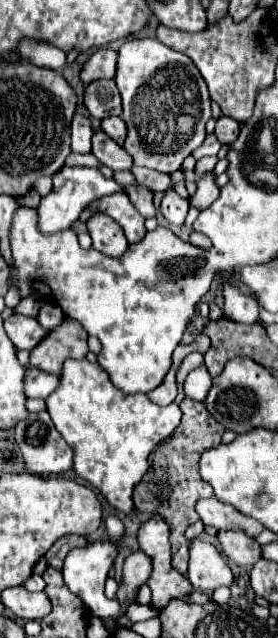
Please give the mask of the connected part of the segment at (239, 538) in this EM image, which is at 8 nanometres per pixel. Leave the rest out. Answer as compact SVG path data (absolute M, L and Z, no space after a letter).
M220 530L218 542L222 544L224 554L238 566L252 566L262 558L260 544L240 530Z

